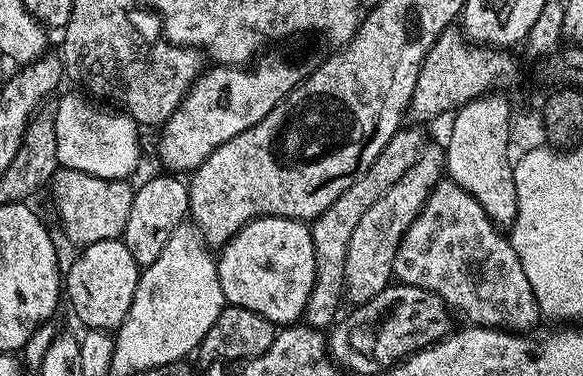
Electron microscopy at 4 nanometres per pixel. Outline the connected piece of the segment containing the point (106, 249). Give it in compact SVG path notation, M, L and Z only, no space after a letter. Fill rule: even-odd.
M122 238L109 241L97 241L93 245L82 248L79 256L65 271L65 299L71 302L75 315L84 324L84 328L92 331L114 332L127 319L129 305L133 305L133 297L137 293L137 285L141 276L141 268L133 261L133 253L129 253Z

